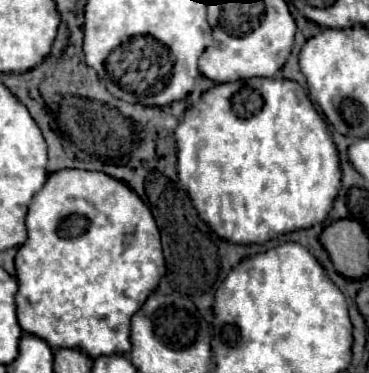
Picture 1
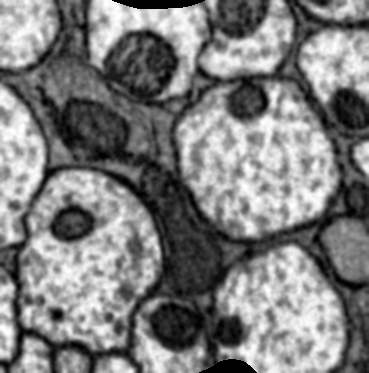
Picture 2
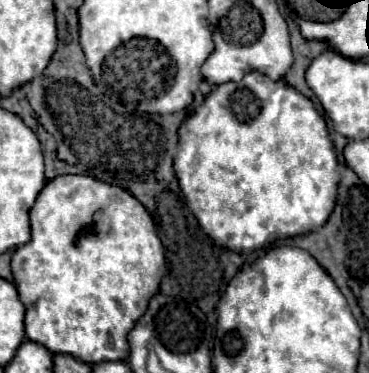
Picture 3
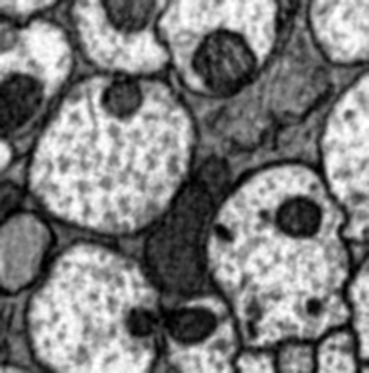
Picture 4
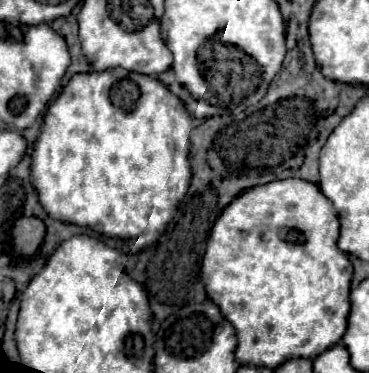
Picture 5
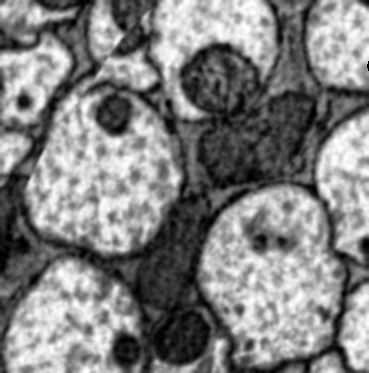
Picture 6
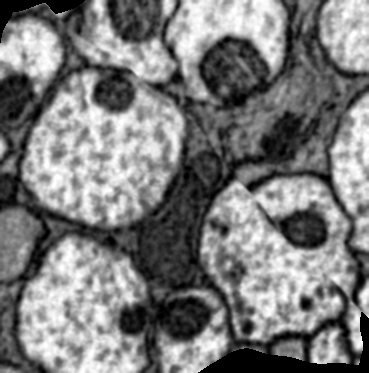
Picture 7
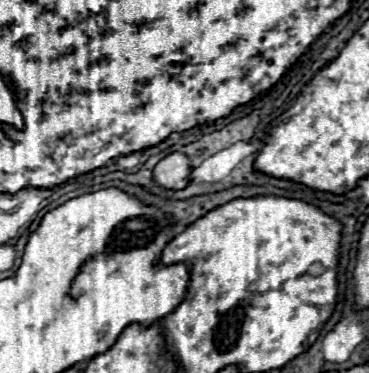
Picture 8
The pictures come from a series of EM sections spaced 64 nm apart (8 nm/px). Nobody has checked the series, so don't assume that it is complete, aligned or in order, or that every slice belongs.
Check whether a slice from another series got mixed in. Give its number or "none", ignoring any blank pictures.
8

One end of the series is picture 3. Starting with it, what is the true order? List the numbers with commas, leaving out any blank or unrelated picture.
3, 6, 5, 1, 2, 7, 4

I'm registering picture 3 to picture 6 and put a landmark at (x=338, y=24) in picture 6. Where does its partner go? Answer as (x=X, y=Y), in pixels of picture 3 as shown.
(x=21, y=14)

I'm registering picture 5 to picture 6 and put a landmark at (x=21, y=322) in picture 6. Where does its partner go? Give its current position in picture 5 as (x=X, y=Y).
(x=33, y=304)

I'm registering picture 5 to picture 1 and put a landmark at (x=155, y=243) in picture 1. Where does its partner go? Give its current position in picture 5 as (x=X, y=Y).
(x=210, y=251)

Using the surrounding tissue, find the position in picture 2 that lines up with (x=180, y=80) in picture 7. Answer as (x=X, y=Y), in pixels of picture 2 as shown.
(x=195, y=72)

